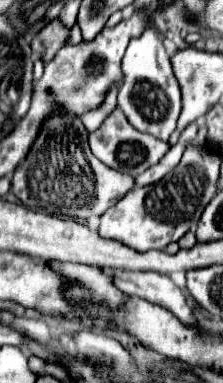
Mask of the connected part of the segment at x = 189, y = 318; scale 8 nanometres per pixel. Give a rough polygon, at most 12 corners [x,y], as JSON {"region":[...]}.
{"region":[[105,270],[119,290],[199,326],[185,292],[155,272]]}

